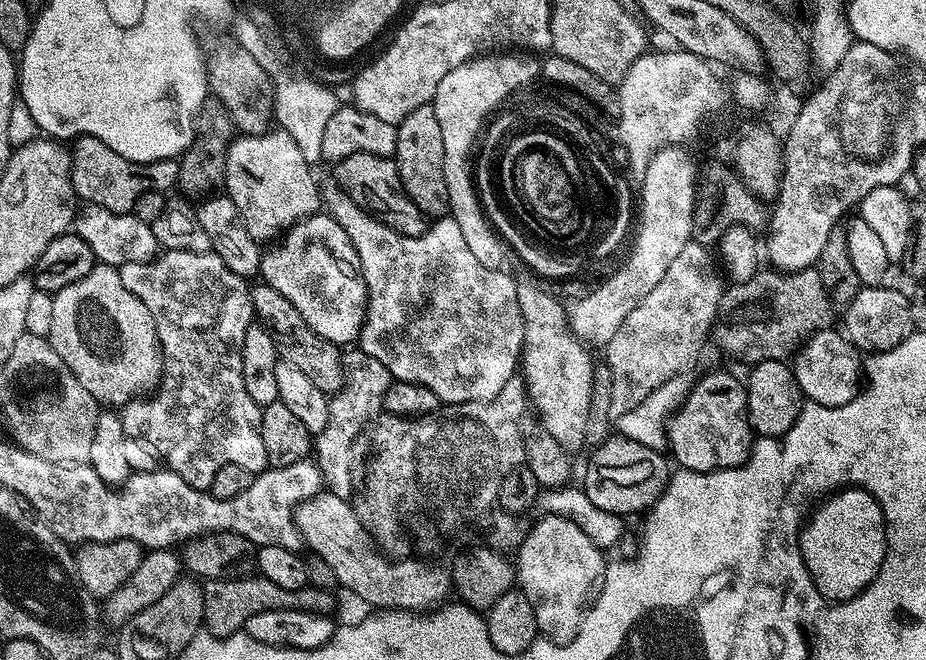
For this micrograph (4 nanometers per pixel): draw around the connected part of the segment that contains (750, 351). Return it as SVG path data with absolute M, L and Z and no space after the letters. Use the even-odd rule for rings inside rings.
M815 266L799 268L796 272L767 271L756 271L752 278L744 282L729 283L725 287L720 305L716 311L714 344L716 340L717 346L726 355L733 356L736 360L745 360L745 365L748 366L763 360L784 360L791 357L797 351L801 342L833 323L831 320L834 305L826 294L826 288L822 286L820 272Z

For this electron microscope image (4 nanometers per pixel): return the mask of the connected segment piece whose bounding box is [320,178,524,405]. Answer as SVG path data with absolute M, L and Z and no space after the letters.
M330 178L320 184L320 195L327 215L336 220L338 226L342 226L342 230L346 230L360 259L360 271L364 273L364 281L368 287L368 309L364 315L364 328L360 331L358 348L372 355L378 362L382 362L385 369L392 375L393 381L422 384L433 391L445 405L464 404L467 401L490 401L495 398L506 382L518 372L518 365L521 363L524 351L524 323L522 322L522 306L518 306L516 280L508 277L507 271L482 266L482 262L478 262L478 258L474 258L473 252L466 247L466 241L462 239L462 230L458 230L458 222L454 222L451 218L437 219L428 231L420 236L403 236L402 233L395 232L388 224L377 220L362 206L358 206L336 178Z

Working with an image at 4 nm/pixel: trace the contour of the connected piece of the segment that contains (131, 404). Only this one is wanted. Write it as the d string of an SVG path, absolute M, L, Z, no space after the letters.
M161 251L146 262L119 265L122 286L142 302L156 323L162 357L162 375L156 393L140 394L123 405L119 413L124 434L133 445L157 456L169 472L177 472L190 486L211 489L215 475L224 466L259 474L265 471L268 459L260 433L261 405L250 398L242 379L242 342L246 330L254 323L252 289L243 276L234 274L215 252Z

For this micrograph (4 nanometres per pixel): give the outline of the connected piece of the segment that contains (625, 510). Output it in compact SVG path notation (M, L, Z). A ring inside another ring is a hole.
M612 434L592 453L592 461L584 472L582 490L586 498L601 510L610 510L610 514L625 518L631 518L635 512L647 513L668 487L670 467L668 468L669 461L663 451L642 446L642 442L634 442L619 434Z

